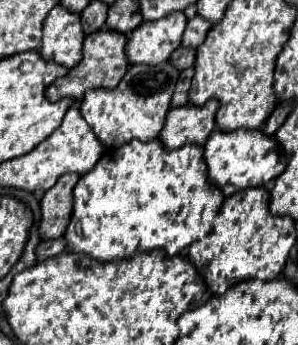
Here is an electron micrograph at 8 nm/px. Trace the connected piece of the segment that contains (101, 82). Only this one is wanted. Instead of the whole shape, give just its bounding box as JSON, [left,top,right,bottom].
[45,30,129,102]

